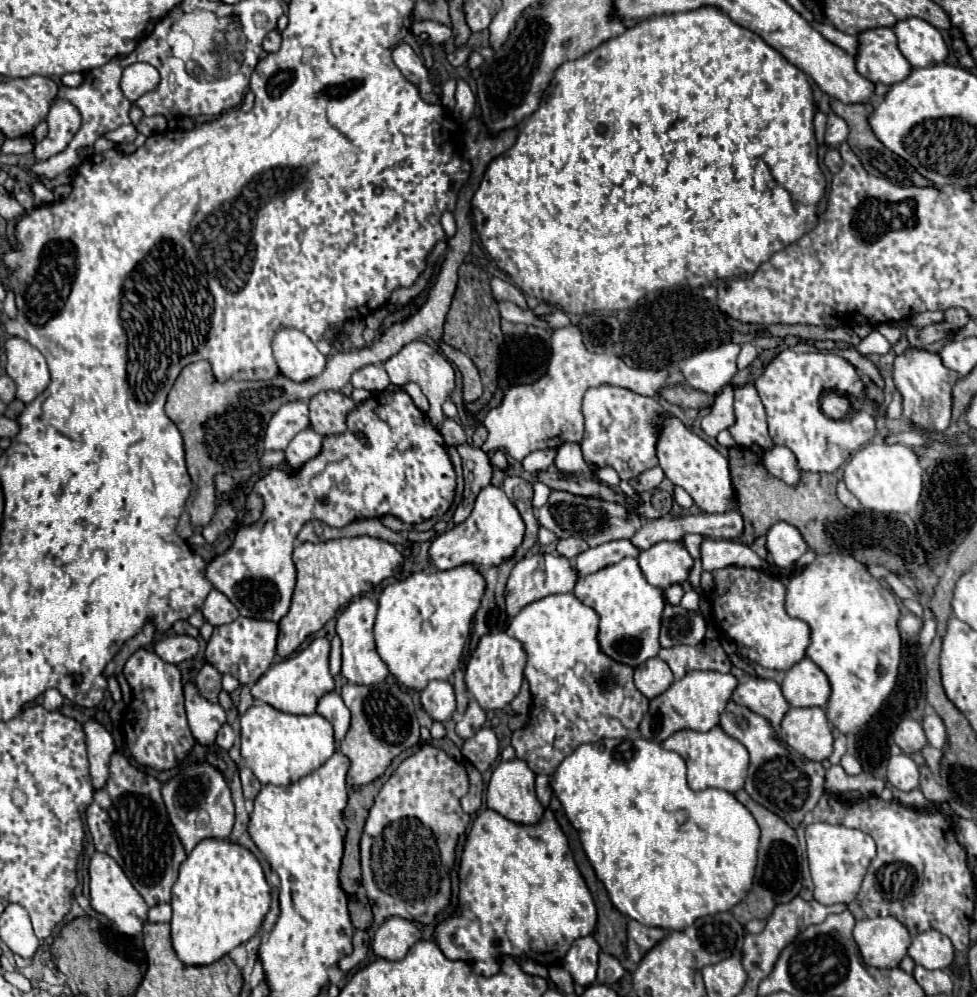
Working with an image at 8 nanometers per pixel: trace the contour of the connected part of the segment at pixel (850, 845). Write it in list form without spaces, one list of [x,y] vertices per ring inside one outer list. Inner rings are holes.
[[[814,822],[806,826],[806,852],[814,882],[814,900],[820,904],[836,904],[852,902],[856,898],[862,884],[862,874],[866,872],[868,862],[876,856],[876,844],[862,830]],[[842,872],[844,876],[838,876]]]

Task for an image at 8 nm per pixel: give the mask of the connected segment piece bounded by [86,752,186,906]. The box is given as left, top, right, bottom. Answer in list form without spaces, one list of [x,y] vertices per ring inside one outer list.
[[[114,752],[110,758],[108,782],[102,788],[94,790],[94,800],[86,810],[86,824],[90,828],[96,850],[110,854],[118,862],[118,866],[124,870],[124,874],[142,894],[148,906],[170,902],[170,888],[178,878],[178,866],[186,860],[186,852],[168,820],[166,806],[160,796],[160,782],[154,776],[148,776],[146,772],[136,768],[126,756]]]

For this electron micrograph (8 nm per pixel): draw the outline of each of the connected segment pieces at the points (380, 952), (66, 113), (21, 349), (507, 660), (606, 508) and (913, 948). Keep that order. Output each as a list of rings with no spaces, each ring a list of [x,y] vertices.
[[[400,916],[388,918],[374,934],[372,952],[384,960],[402,960],[408,948],[420,940],[420,930],[414,922]]]
[[[56,98],[50,106],[46,122],[48,122],[50,132],[42,142],[34,146],[36,160],[48,160],[50,156],[62,152],[68,146],[68,142],[80,128],[78,108],[74,108],[68,100]]]
[[[8,338],[6,344],[6,374],[16,382],[16,400],[28,404],[42,394],[50,382],[44,356],[26,340]]]
[[[506,632],[486,634],[478,642],[474,654],[468,660],[466,666],[466,688],[472,698],[484,708],[484,710],[498,710],[510,704],[516,694],[520,692],[520,684],[524,678],[524,664],[526,664],[526,652],[518,640],[508,636]]]
[[[552,490],[548,502],[538,510],[538,522],[548,530],[552,530],[558,538],[570,538],[570,536],[582,538],[588,542],[590,548],[612,540],[630,538],[642,526],[642,520],[638,518],[638,514],[630,512],[620,502],[608,502],[602,498],[584,498],[584,496],[574,496],[570,492],[560,492],[560,490]]]
[[[928,930],[928,932],[920,932],[912,940],[908,948],[908,956],[918,966],[924,966],[930,970],[938,970],[938,968],[942,970],[952,964],[954,948],[952,948],[952,942],[944,934],[936,930]]]

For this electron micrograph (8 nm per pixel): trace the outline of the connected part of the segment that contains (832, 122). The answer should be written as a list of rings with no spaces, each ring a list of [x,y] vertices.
[[[828,114],[828,124],[826,124],[826,136],[824,136],[824,144],[826,148],[838,148],[848,136],[848,126],[842,118],[838,118],[836,114]]]

